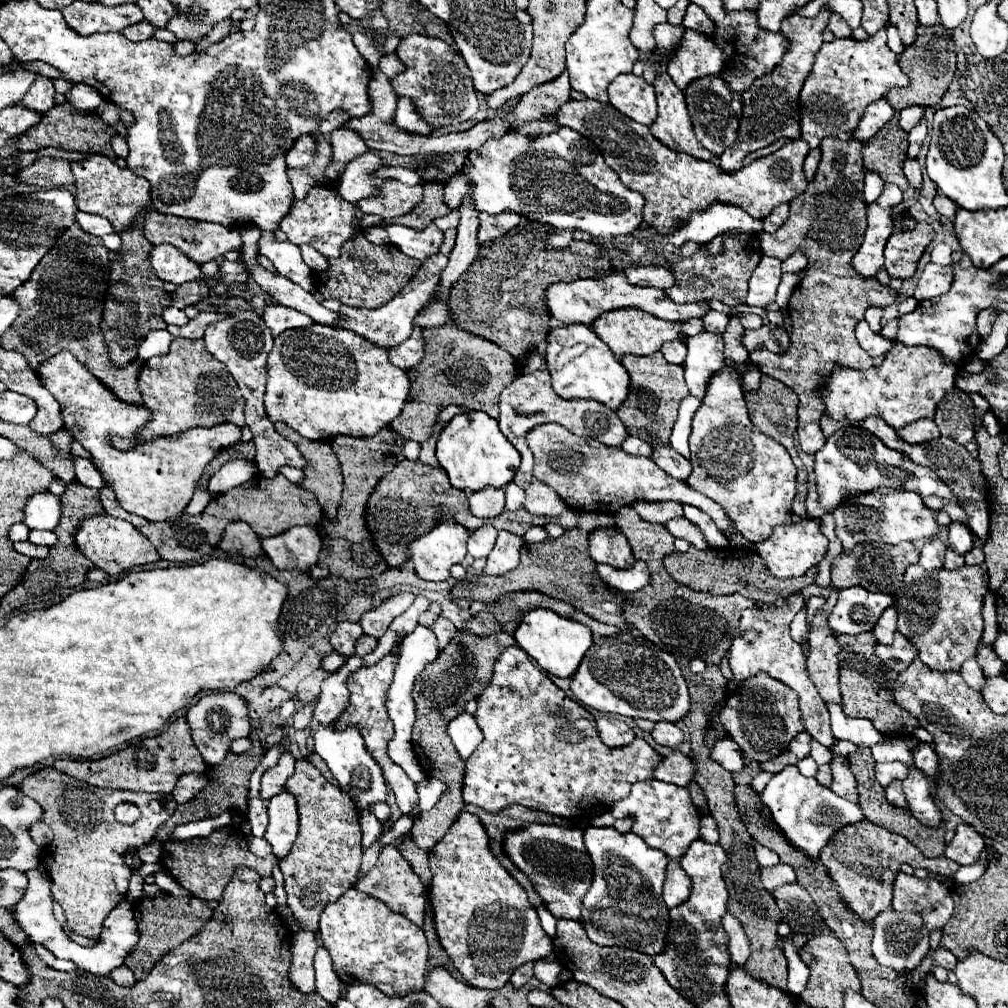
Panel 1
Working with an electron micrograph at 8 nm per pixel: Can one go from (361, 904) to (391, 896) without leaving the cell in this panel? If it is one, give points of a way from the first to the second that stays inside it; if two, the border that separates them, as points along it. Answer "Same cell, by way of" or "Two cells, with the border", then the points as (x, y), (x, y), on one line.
Two cells, with the border (354, 887), (361, 893), (383, 901), (391, 911), (404, 915), (409, 921), (415, 923), (417, 927), (422, 928)

